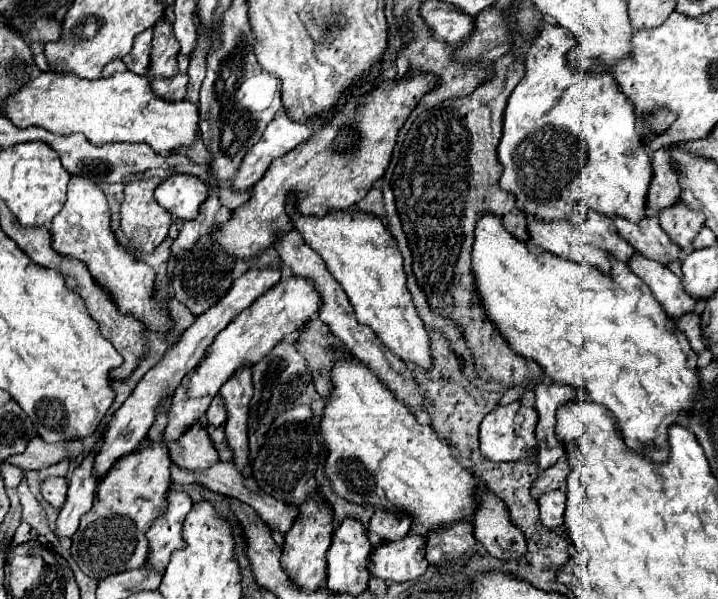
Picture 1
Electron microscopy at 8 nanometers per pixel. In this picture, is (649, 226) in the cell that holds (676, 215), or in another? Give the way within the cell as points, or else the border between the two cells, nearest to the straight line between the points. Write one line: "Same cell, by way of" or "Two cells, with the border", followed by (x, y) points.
Two cells, with the border (657, 214), (659, 217), (661, 228), (663, 228), (663, 230), (669, 235), (671, 242), (676, 247), (679, 247), (682, 250), (682, 253), (684, 255)

